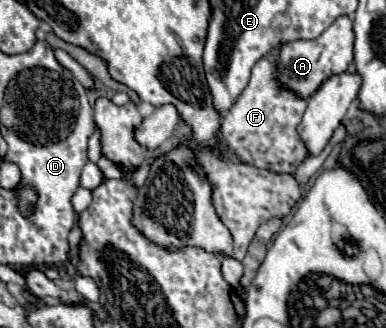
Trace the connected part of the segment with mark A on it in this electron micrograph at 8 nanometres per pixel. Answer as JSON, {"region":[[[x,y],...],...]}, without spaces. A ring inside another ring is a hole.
{"region":[[[348,16],[336,18],[318,38],[294,40],[282,44],[280,60],[278,60],[282,86],[294,90],[302,98],[310,98],[328,76],[348,70],[350,62],[354,60],[352,46],[354,46],[354,32],[352,32],[352,20]]]}

